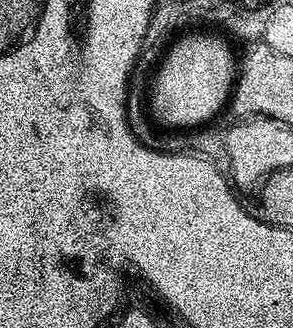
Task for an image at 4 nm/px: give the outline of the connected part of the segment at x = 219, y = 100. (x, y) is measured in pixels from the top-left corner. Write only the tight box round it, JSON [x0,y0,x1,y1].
[150,31,236,126]

